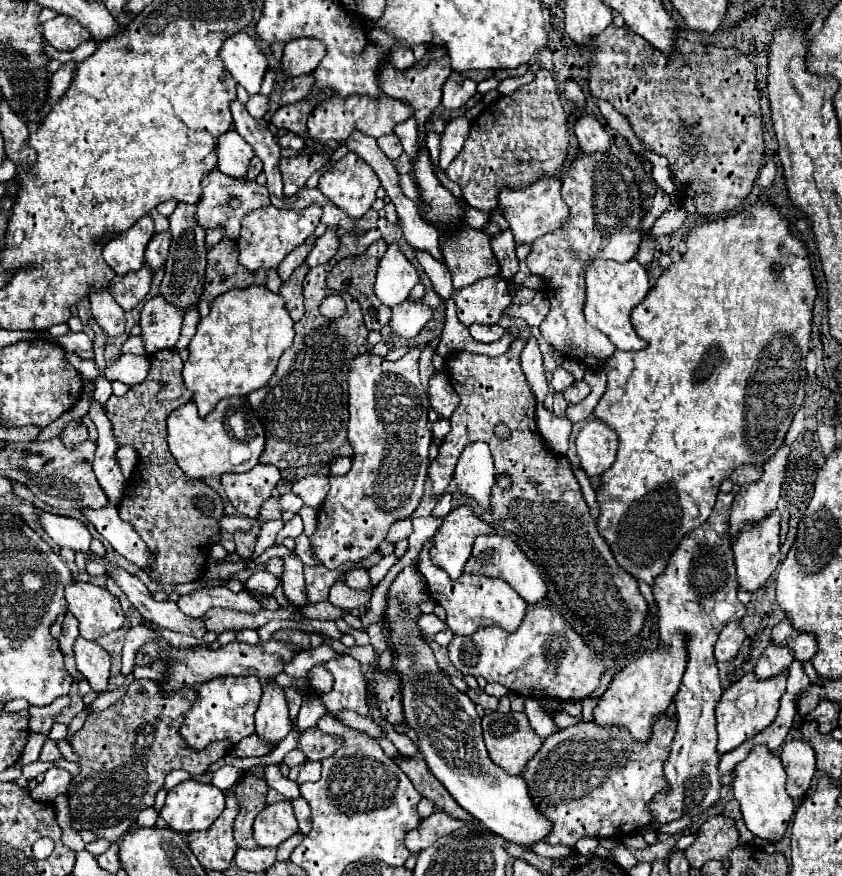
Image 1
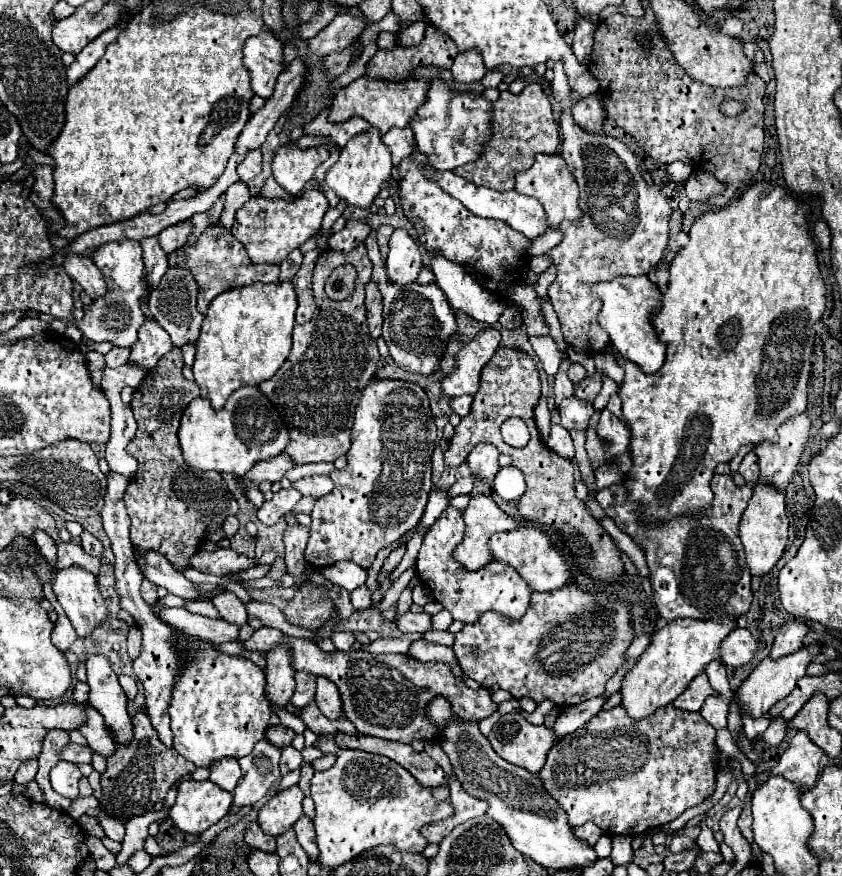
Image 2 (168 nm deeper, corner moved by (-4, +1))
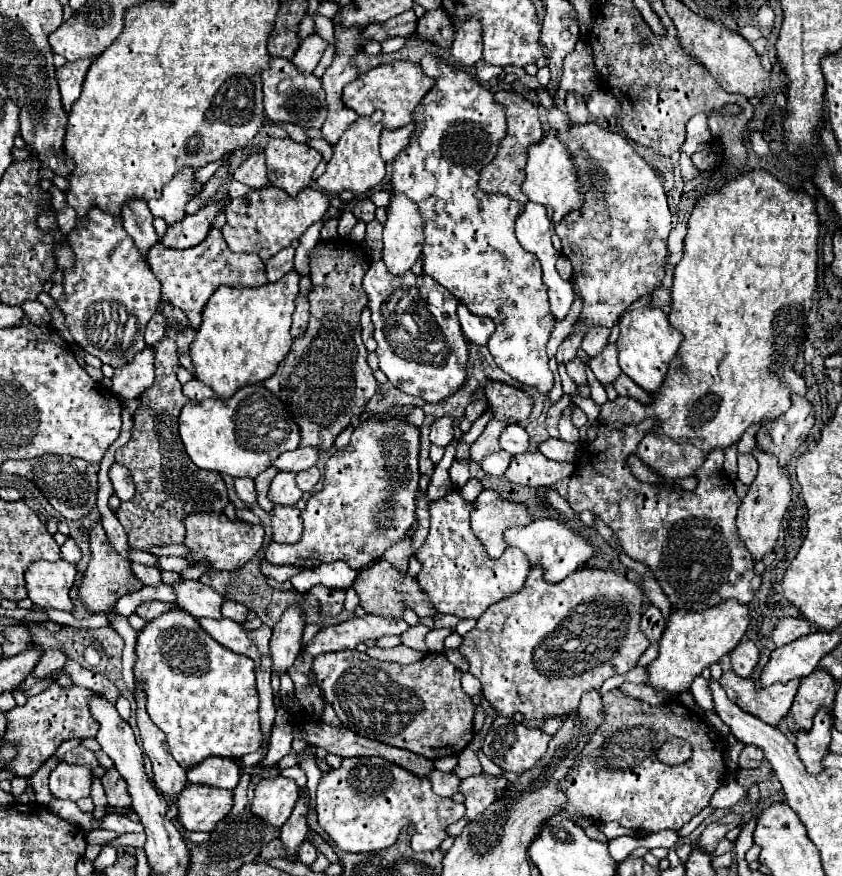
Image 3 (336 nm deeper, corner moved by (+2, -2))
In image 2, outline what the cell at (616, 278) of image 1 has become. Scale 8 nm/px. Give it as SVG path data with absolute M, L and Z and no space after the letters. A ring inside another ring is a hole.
M617 276L609 282L599 282L591 286L601 298L599 326L609 334L613 346L619 354L643 368L643 372L653 374L665 362L665 344L655 338L651 326L651 312L659 306L659 288L647 276Z

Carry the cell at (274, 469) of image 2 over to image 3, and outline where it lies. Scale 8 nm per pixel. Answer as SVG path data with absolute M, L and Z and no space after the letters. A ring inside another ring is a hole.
M299 447L295 451L287 451L283 453L279 459L273 461L273 465L279 469L279 471L303 471L303 469L309 469L311 465L315 465L319 461L319 451L317 447Z

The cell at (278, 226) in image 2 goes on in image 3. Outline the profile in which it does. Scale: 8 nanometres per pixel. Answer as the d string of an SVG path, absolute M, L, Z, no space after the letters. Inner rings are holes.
M269 185L263 189L249 191L241 199L231 199L231 203L225 207L227 223L223 227L223 237L231 251L255 253L263 261L267 261L281 249L289 247L291 241L303 235L309 225L321 221L327 209L329 209L329 197L321 189L307 187L299 195L291 197L287 191Z

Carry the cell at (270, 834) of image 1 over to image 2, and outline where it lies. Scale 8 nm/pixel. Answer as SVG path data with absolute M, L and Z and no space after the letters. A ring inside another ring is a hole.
M291 786L281 794L273 796L259 810L261 830L269 836L279 836L281 832L291 830L295 820L299 820L299 816L303 814L301 800L303 800L303 792L299 790L299 786Z

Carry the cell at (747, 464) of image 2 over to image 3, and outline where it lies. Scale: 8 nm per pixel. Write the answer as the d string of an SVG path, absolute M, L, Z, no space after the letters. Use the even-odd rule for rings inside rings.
M739 455L739 481L743 481L745 485L751 485L751 481L757 475L757 461L753 459L753 455Z

